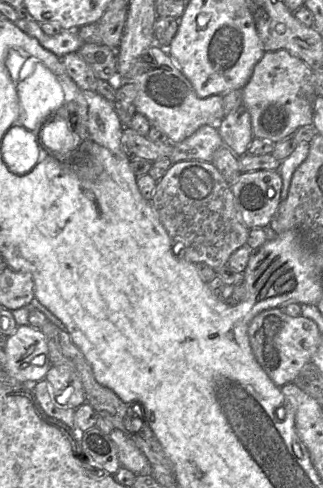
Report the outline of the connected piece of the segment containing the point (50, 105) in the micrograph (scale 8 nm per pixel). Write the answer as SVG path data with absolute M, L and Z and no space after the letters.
M41 63L36 64L29 77L18 83L17 93L21 109L18 124L33 132L40 131L42 125L52 119L53 114L65 103L65 95L57 77Z

